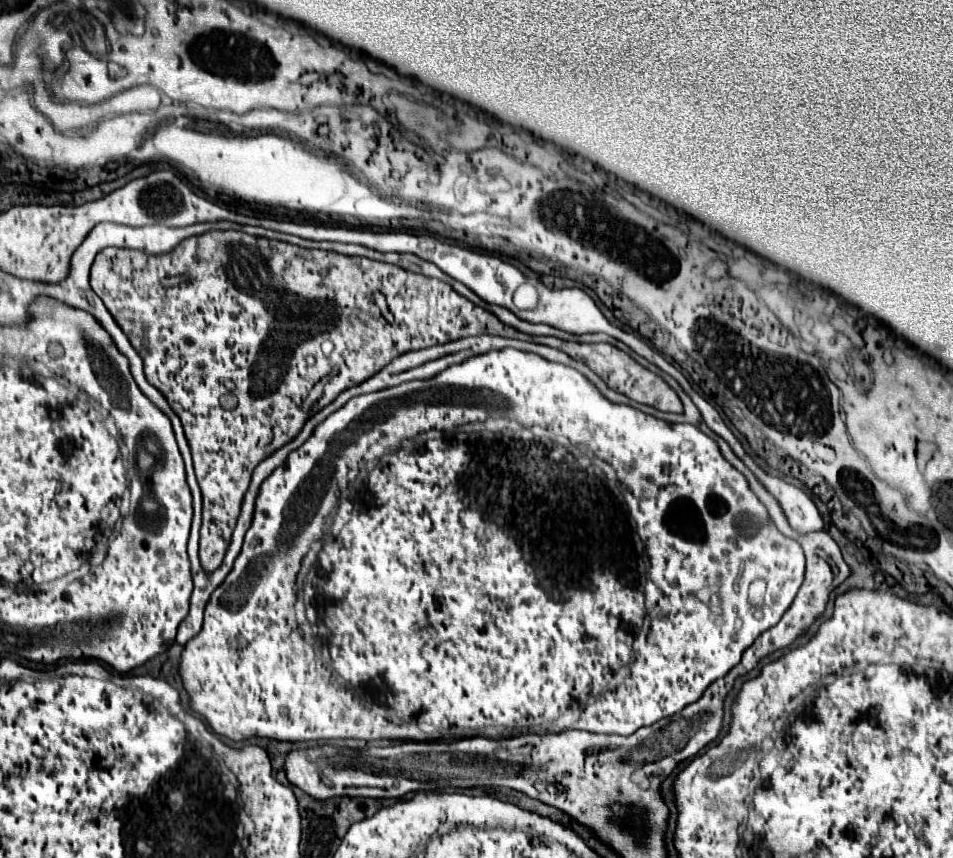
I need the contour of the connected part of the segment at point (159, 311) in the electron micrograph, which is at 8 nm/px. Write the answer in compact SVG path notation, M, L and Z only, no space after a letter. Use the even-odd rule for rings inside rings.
M241 231L201 233L181 241L171 253L161 255L107 247L95 257L91 267L91 287L143 357L147 381L167 397L171 409L183 423L197 483L203 493L199 559L205 573L213 573L225 557L243 495L257 463L291 441L303 423L313 413L329 405L341 391L363 383L401 353L481 333L515 337L567 351L573 359L583 361L599 373L613 391L619 391L637 403L669 413L683 411L677 393L657 373L645 369L629 353L609 343L585 345L565 343L557 337L531 337L501 323L493 313L473 305L443 281L365 257L303 249L275 239L245 235ZM167 277L183 277L183 281L177 285L163 285L161 281ZM375 293L385 297L391 313L389 317L377 307L373 299ZM323 341L333 343L333 351L329 355L321 351ZM307 355L315 357L315 365L305 363ZM227 379L235 383L233 393L239 399L235 409L223 409L219 403L221 395L227 391Z

